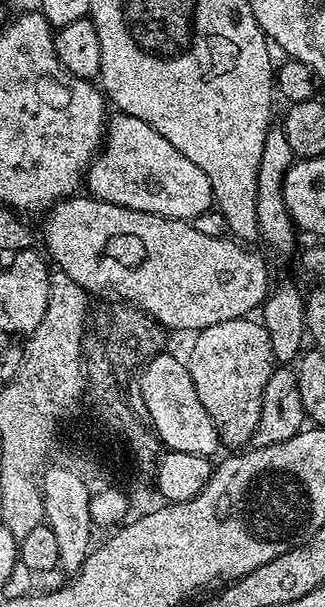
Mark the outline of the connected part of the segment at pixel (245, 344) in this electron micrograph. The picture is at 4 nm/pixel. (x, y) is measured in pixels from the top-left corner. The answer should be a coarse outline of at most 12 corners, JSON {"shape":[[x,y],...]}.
{"shape":[[262,321],[198,331],[185,365],[224,447],[246,447],[277,368]]}

